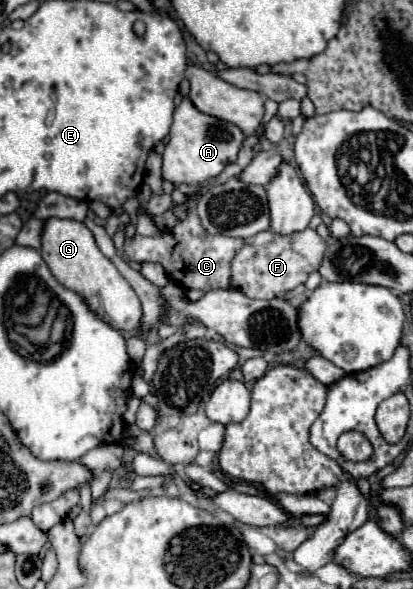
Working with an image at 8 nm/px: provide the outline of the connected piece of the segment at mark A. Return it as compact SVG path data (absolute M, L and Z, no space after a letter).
M184 98L174 112L170 142L162 154L162 176L172 184L204 184L208 178L216 178L228 164L236 162L244 138L244 132L236 124L202 114L188 98Z

